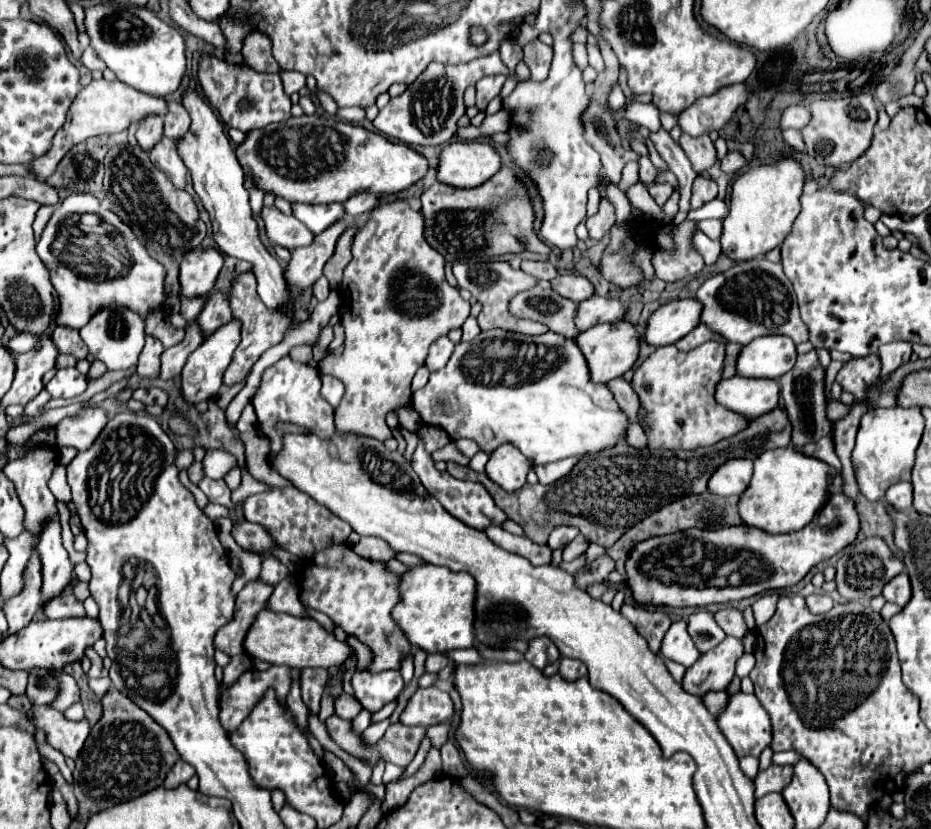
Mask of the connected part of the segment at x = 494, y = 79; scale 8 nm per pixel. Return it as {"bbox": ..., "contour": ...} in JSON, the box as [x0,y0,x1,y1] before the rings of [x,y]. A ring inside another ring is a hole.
{"bbox":[476,74,506,110],"contour":[[[496,74],[496,76],[486,76],[476,84],[476,106],[478,110],[484,110],[486,104],[498,96],[502,84],[504,84],[506,76],[504,74]]]}

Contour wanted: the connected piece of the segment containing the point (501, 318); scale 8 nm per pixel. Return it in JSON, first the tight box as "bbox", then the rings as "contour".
{"bbox":[452,260,548,334],"contour":[[[480,260],[480,262],[454,262],[452,266],[454,276],[458,280],[458,286],[468,290],[480,304],[482,304],[482,312],[478,316],[478,324],[482,330],[492,330],[492,328],[502,328],[502,330],[510,330],[510,332],[520,332],[520,334],[542,334],[548,328],[544,324],[536,324],[532,320],[524,320],[524,318],[516,318],[514,314],[510,314],[510,300],[528,288],[534,288],[538,284],[538,280],[522,270],[514,270],[508,262],[502,260]]]}

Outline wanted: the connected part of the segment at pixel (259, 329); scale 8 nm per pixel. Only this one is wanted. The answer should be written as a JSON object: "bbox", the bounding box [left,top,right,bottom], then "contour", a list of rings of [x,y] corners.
{"bbox":[222,272,290,386],"contour":[[[250,272],[240,274],[234,280],[234,286],[230,290],[230,306],[232,306],[232,314],[242,322],[242,340],[240,346],[234,352],[234,358],[230,362],[230,366],[224,372],[222,384],[226,386],[234,386],[238,382],[244,382],[246,374],[250,372],[250,368],[254,366],[254,362],[260,358],[260,354],[264,350],[268,350],[270,346],[278,344],[290,324],[290,314],[288,312],[270,312],[262,300],[256,294],[256,284],[254,284],[254,276],[250,276]]]}

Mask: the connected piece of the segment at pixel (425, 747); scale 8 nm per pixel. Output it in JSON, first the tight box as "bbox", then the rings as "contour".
{"bbox":[404,736,430,776],"contour":[[[426,736],[424,740],[422,740],[422,744],[420,744],[420,748],[418,748],[418,752],[416,752],[416,756],[414,756],[414,762],[408,766],[408,772],[404,774],[404,776],[410,776],[410,772],[414,772],[418,766],[420,766],[420,762],[424,762],[424,758],[426,758],[426,754],[428,754],[428,750],[430,750],[430,738]]]}

